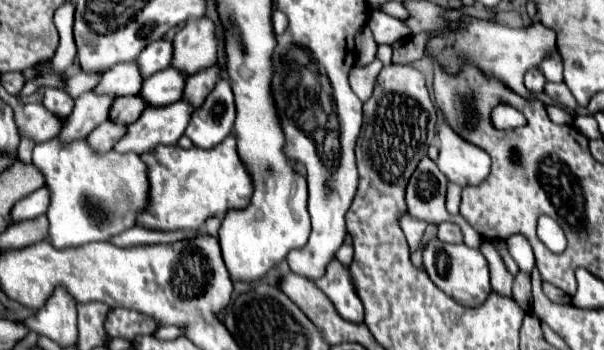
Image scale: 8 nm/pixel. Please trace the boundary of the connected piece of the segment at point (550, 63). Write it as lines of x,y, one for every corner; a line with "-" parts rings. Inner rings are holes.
557,52
541,64
541,72
549,82
563,82
563,62

